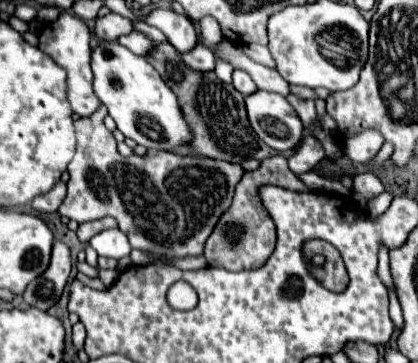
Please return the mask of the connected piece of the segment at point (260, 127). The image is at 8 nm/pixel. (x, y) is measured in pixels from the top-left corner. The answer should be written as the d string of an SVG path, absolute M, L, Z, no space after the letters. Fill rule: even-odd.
M259 89L245 97L245 105L253 131L269 147L287 151L301 141L301 119L283 95Z

